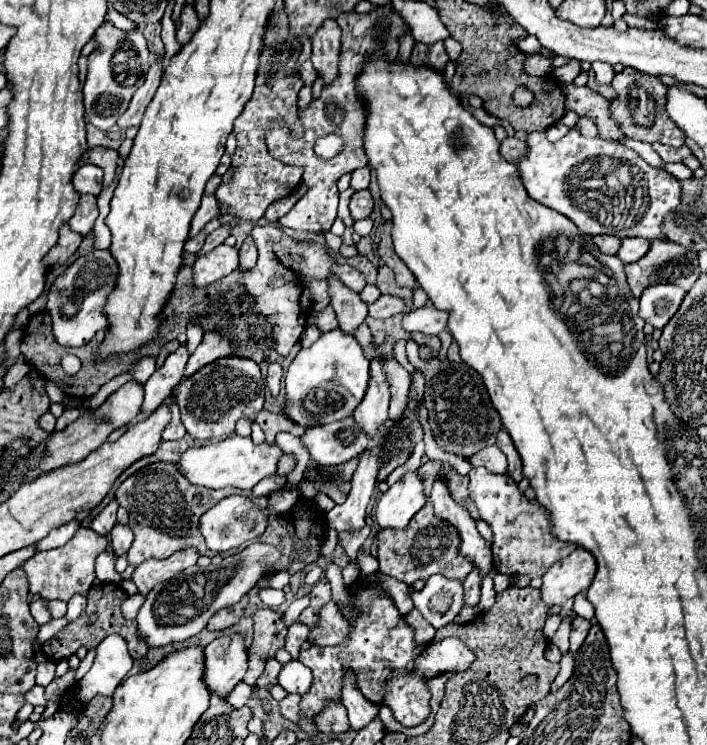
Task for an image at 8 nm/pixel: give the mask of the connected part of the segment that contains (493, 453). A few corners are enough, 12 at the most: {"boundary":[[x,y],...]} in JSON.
{"boundary":[[486,446],[466,460],[496,474],[506,474],[508,462],[498,446]]}

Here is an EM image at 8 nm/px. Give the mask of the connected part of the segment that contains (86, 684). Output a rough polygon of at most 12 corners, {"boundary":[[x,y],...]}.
{"boundary":[[106,636],[76,684],[82,704],[112,696],[132,668],[126,640]]}

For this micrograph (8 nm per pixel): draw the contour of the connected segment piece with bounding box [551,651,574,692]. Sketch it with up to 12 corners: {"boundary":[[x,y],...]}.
{"boundary":[[572,653],[564,654],[560,671],[552,683],[552,692],[562,687],[574,672]]}

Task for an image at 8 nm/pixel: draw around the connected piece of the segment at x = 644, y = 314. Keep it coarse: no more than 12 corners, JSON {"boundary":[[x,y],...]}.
{"boundary":[[650,286],[640,294],[640,318],[662,330],[686,290]]}

